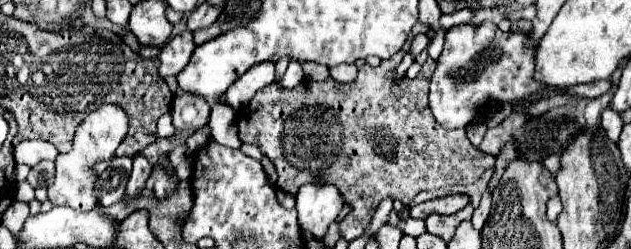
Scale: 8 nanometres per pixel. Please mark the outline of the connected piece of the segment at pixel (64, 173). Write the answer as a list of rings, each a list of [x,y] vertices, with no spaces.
[[[102,105],[100,109],[86,115],[86,119],[76,129],[72,149],[56,157],[56,179],[48,187],[48,201],[52,205],[66,205],[76,211],[94,209],[98,203],[94,197],[98,175],[92,171],[92,167],[100,161],[110,161],[116,147],[126,137],[126,133],[128,133],[128,117],[118,105]]]

